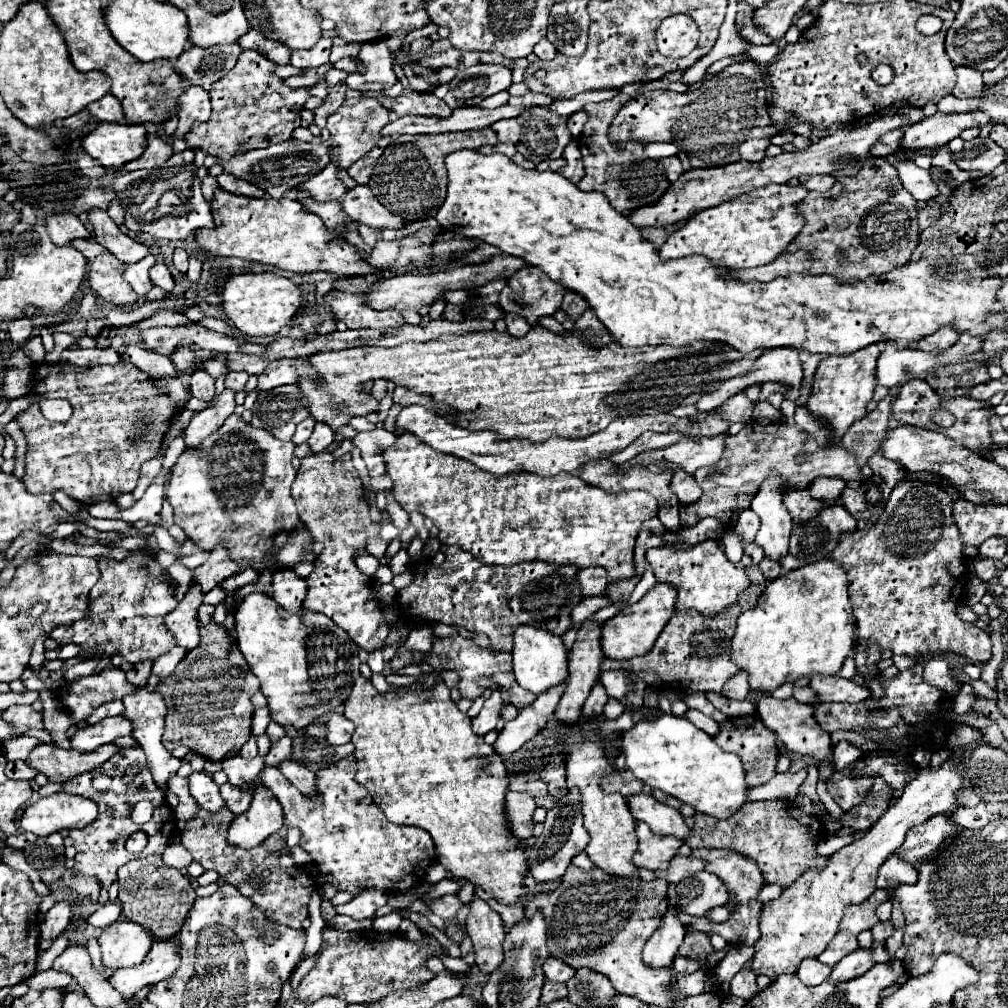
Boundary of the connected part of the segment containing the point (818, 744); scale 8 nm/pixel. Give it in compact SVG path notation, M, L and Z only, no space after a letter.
M763 694L763 696L757 700L757 714L759 714L761 722L763 722L771 732L775 732L775 734L781 738L781 742L785 744L787 750L799 752L799 754L809 754L809 756L813 756L817 762L823 762L823 760L829 760L829 762L831 762L831 760L833 760L829 734L827 734L827 732L821 732L821 728L817 728L817 722L813 720L813 706L811 706L811 704L799 704L799 702L793 700L793 698L775 700L773 696Z

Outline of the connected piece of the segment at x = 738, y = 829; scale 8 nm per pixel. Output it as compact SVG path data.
M765 800L765 802L745 802L727 820L717 820L707 814L695 814L693 836L685 842L691 848L727 848L745 858L757 862L765 884L781 884L789 888L805 868L825 864L825 856L817 856L817 832L821 832L821 822L815 816L805 814L787 800Z

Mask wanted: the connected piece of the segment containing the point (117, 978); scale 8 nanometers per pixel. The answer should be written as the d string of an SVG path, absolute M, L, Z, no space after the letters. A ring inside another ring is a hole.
M177 936L167 938L167 940L157 940L153 942L153 948L149 956L131 968L119 968L113 972L109 978L113 988L125 996L125 1000L133 998L139 988L147 984L157 984L165 978L169 978L179 966L181 966L181 944Z

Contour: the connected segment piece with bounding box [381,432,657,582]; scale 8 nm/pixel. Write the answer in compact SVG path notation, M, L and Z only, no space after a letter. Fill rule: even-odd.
M403 432L397 436L397 442L387 448L383 454L387 474L393 480L393 496L407 512L421 512L439 530L439 540L443 544L457 544L477 556L481 564L501 564L513 566L519 562L545 560L553 564L575 564L579 568L599 564L607 570L609 582L623 580L635 576L633 566L633 548L637 532L641 524L653 516L657 516L657 500L647 492L639 490L621 490L617 494L609 494L601 488L585 484L581 478L559 472L557 476L543 478L533 476L531 472L511 472L503 476L493 476L481 472L469 460L443 454L425 446L411 432Z

